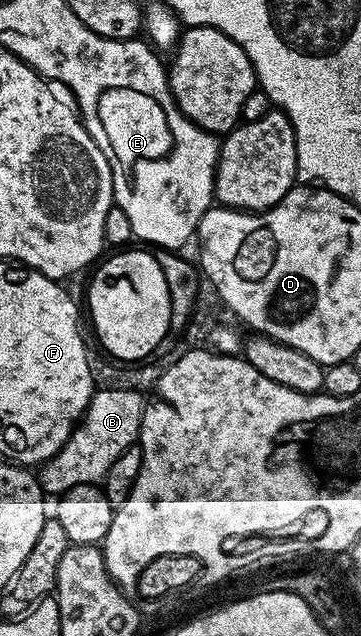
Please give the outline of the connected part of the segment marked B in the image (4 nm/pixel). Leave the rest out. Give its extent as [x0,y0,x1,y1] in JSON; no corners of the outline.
[37,389,145,495]

